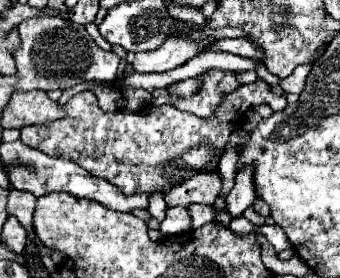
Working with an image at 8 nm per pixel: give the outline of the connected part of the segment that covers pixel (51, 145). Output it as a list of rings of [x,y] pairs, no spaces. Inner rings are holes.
[[[258,79],[252,85],[240,85],[236,91],[228,93],[220,103],[218,113],[202,119],[190,113],[182,113],[176,107],[152,105],[146,107],[142,115],[124,111],[104,113],[98,107],[98,99],[90,91],[84,91],[74,95],[64,105],[68,119],[48,123],[48,127],[24,127],[20,139],[24,145],[34,147],[50,157],[60,157],[82,165],[88,173],[110,181],[126,195],[134,195],[136,191],[154,193],[160,191],[160,175],[156,175],[156,167],[160,167],[160,163],[176,159],[176,155],[182,155],[184,151],[188,151],[188,147],[192,147],[192,143],[200,143],[200,139],[218,143],[218,147],[222,149],[232,133],[232,121],[234,125],[244,121],[246,111],[262,103],[270,105],[274,111],[280,111],[286,107],[286,97],[272,95],[268,83]]]

